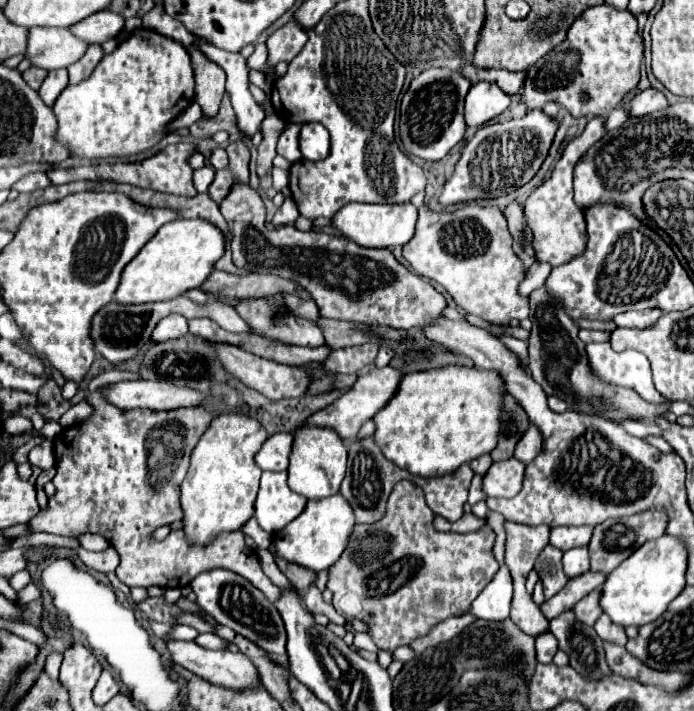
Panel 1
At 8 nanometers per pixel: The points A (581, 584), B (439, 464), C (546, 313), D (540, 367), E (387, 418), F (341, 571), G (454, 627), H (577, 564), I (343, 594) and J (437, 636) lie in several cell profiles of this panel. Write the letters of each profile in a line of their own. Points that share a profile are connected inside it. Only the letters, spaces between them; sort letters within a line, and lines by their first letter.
A
B E
C D
F I
G J
H

